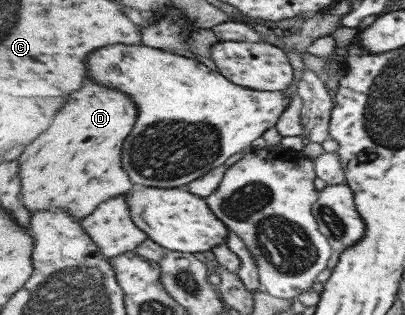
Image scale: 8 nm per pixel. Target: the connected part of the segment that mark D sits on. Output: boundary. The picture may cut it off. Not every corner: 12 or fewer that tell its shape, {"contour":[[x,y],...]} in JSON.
{"contour":[[91,81],[19,159],[29,211],[83,220],[135,185],[127,95]]}

